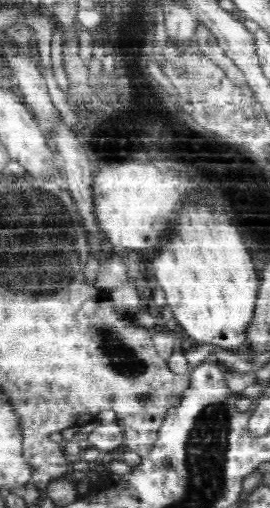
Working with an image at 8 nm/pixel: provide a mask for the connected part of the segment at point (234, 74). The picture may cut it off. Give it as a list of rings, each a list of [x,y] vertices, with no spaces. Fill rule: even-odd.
[[[199,22],[197,24],[197,33],[195,33],[195,42],[197,42],[197,47],[200,51],[207,57],[210,57],[220,69],[223,69],[227,77],[234,83],[247,85],[247,80],[245,80],[243,73],[233,64],[230,57],[225,55],[225,52],[219,48],[217,39],[213,36],[213,33]]]

